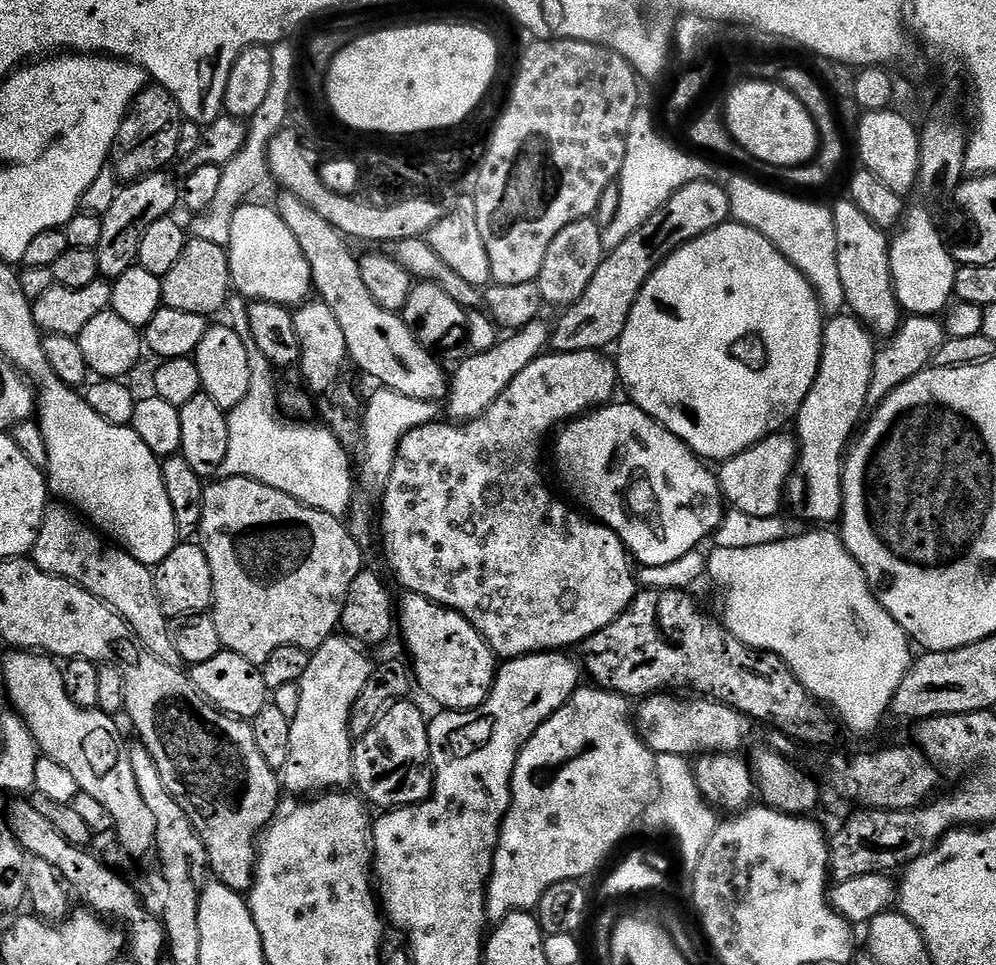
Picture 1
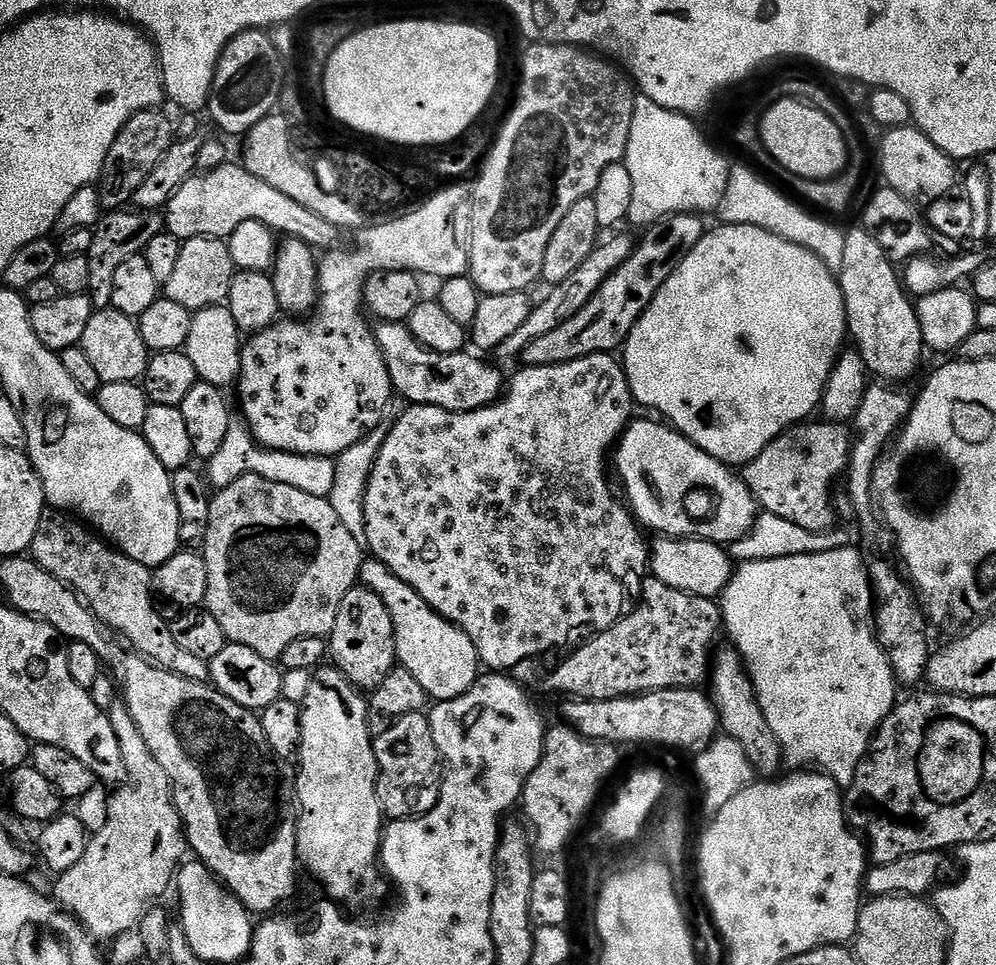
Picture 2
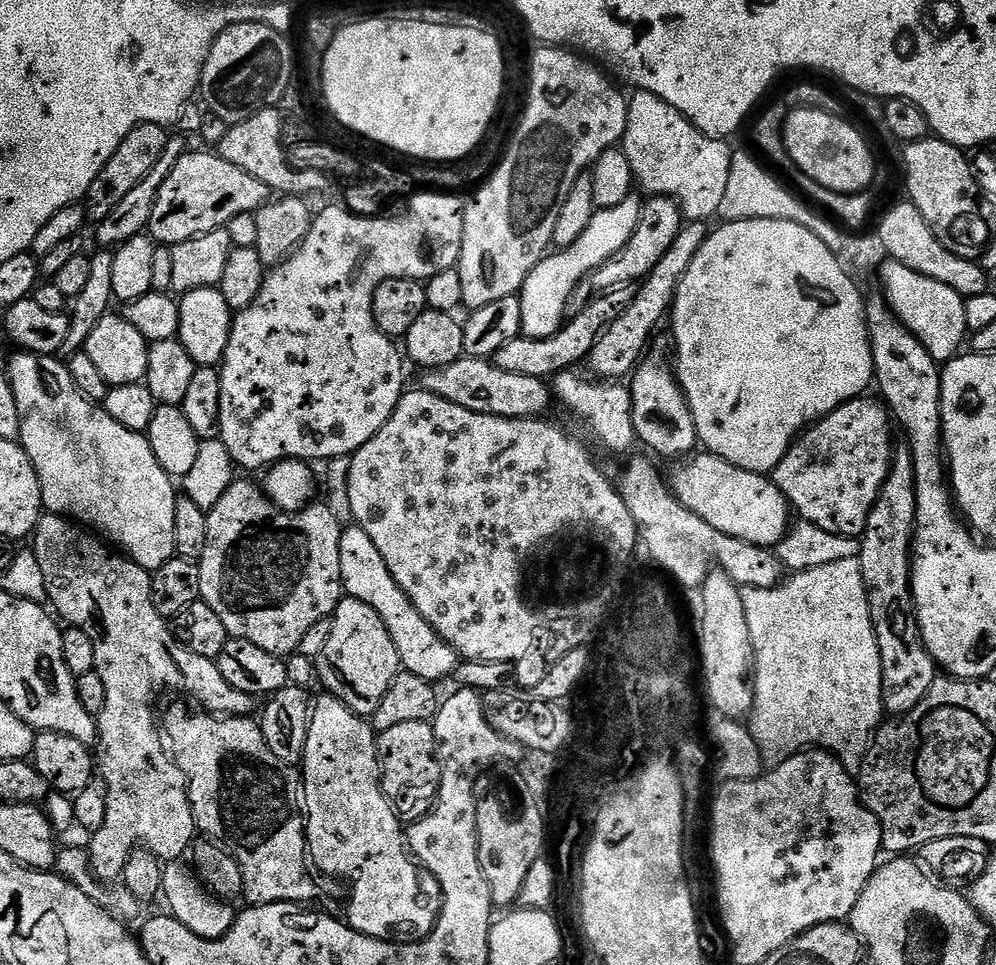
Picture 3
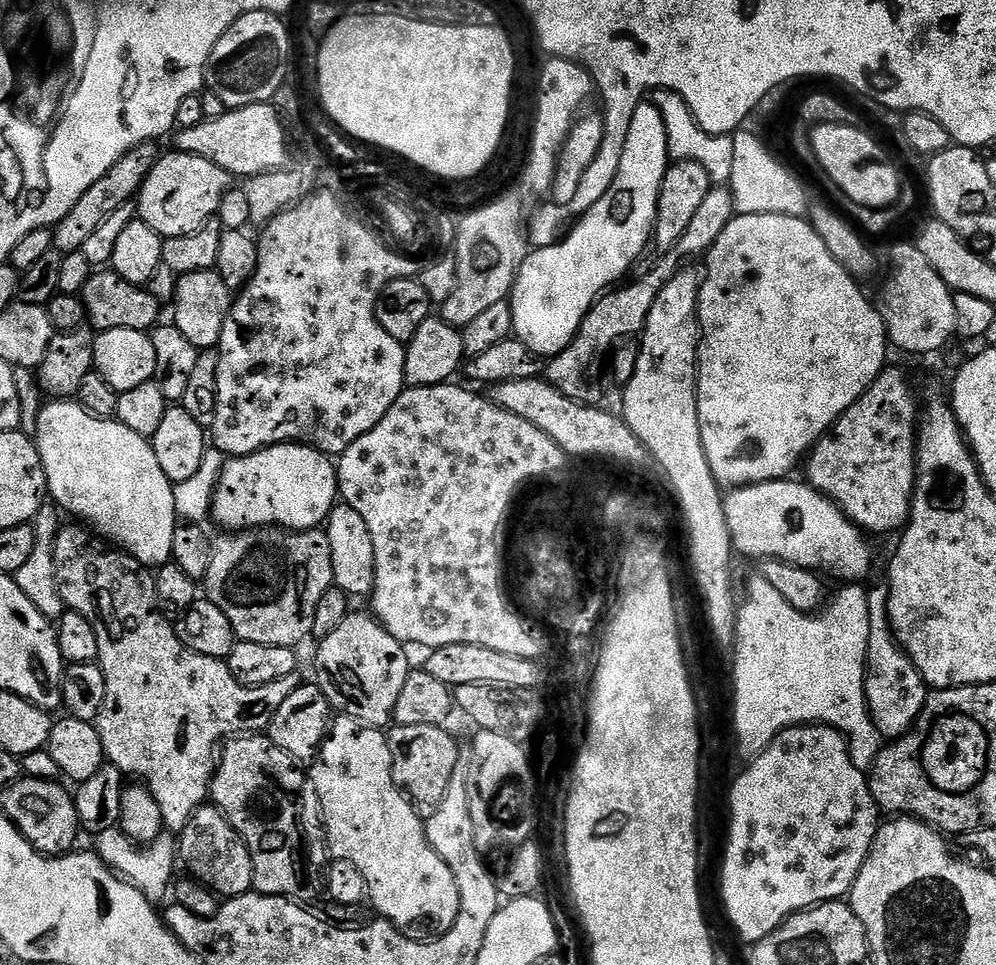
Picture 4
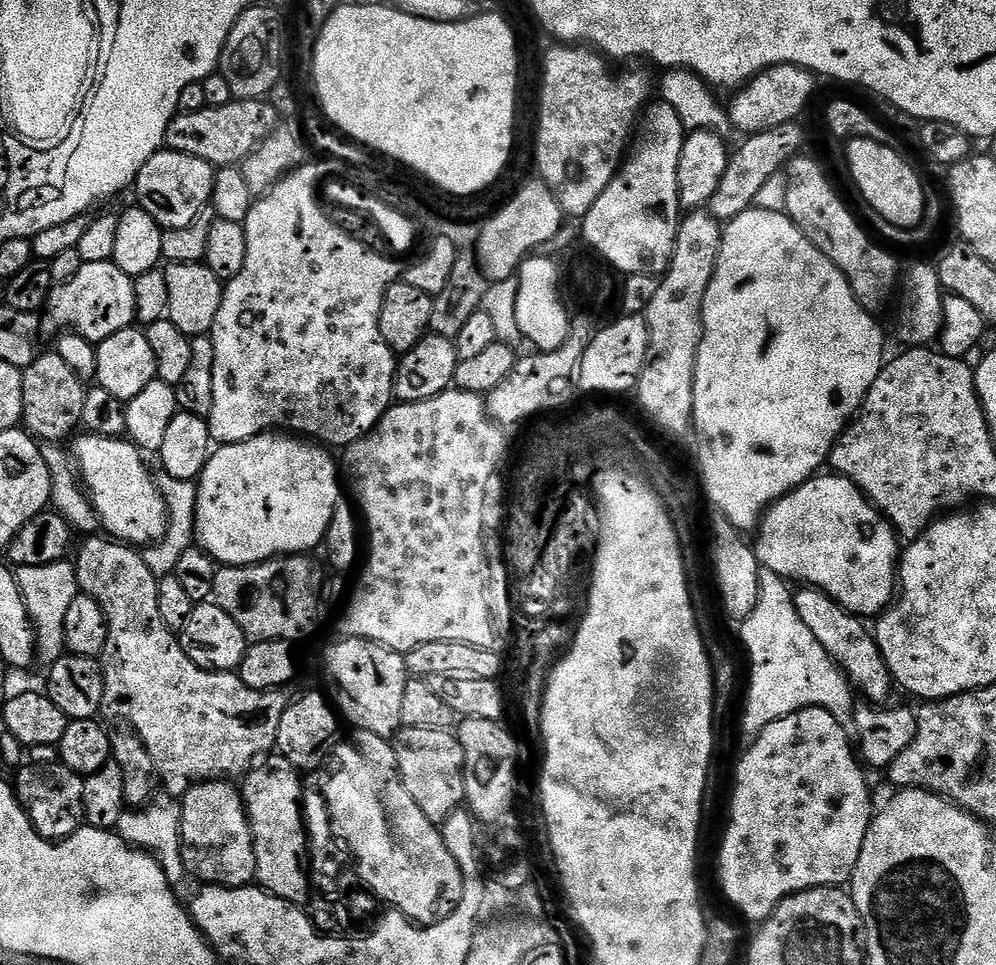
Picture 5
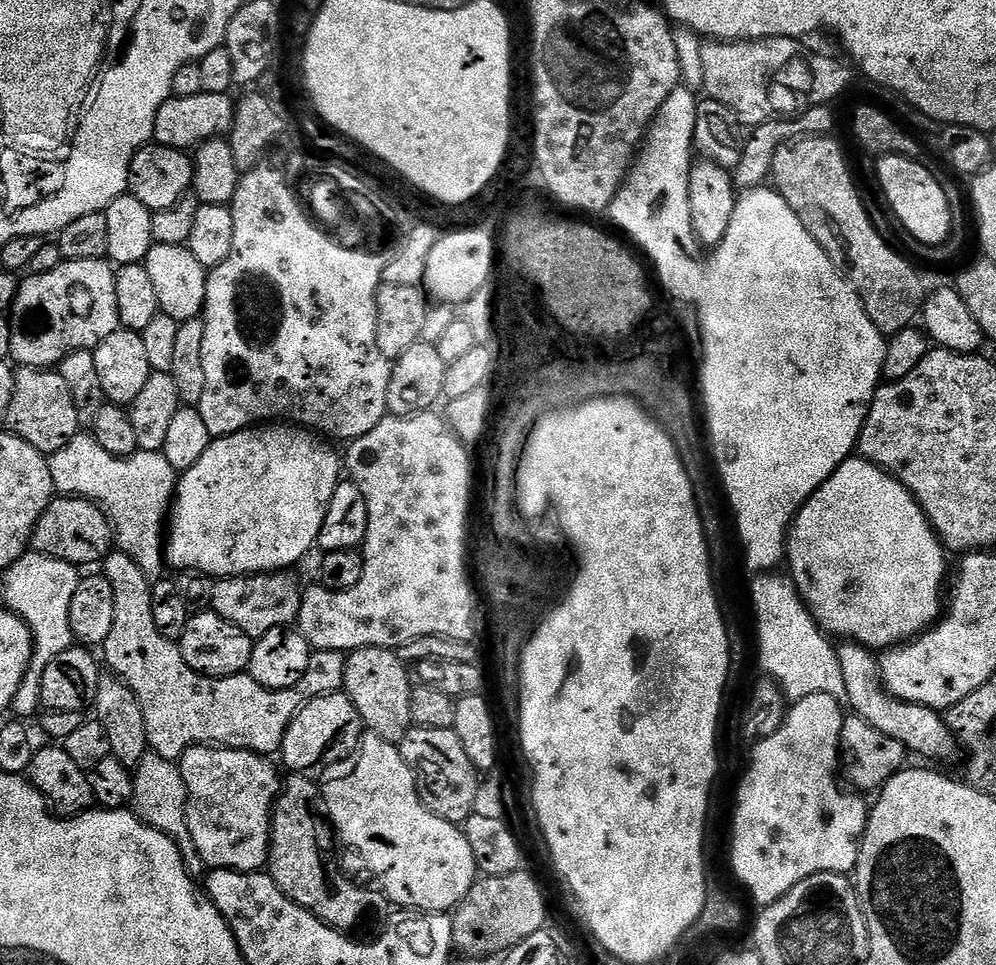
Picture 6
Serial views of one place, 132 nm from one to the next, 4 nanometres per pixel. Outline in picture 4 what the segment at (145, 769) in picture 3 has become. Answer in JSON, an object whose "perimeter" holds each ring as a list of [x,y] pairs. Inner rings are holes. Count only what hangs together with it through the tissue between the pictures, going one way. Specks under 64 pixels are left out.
{"perimeter":[[[61,527],[57,534],[54,574],[65,609],[82,614],[82,618],[94,626],[94,635],[98,638],[98,663],[106,678],[106,702],[102,702],[102,710],[94,723],[104,755],[111,767],[125,777],[136,776],[132,778],[150,790],[154,802],[158,802],[158,810],[162,810],[165,829],[178,834],[209,799],[214,775],[212,747],[241,734],[263,733],[274,718],[276,705],[296,689],[298,680],[290,675],[261,688],[247,688],[230,674],[225,661],[191,652],[178,638],[173,621],[160,613],[155,575],[133,556],[105,542],[87,527],[76,527],[80,528]]]}

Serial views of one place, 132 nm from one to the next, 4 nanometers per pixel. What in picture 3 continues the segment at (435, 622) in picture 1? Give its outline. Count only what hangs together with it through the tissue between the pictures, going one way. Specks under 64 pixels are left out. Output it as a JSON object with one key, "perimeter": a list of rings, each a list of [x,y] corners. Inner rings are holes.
{"perimeter":[[[348,526],[340,533],[338,542],[338,563],[342,565],[342,586],[347,595],[358,598],[358,602],[366,602],[366,606],[374,606],[386,622],[386,630],[390,630],[390,638],[394,638],[394,646],[400,655],[403,671],[418,674],[418,678],[426,678],[433,682],[441,682],[456,671],[458,657],[456,651],[418,614],[418,610],[406,598],[406,594],[394,582],[394,574],[390,574],[390,566],[386,566],[386,558],[378,554],[378,546],[370,539],[370,534],[359,526]]]}

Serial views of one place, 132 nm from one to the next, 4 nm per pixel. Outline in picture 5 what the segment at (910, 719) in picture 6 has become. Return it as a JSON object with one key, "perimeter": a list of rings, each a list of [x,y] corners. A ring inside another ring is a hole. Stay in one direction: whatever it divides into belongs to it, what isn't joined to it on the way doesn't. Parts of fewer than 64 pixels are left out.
{"perimeter":[[[800,586],[795,589],[792,601],[798,610],[798,616],[806,626],[810,626],[810,634],[818,638],[822,650],[830,654],[830,658],[841,672],[848,677],[849,681],[864,695],[865,701],[876,706],[884,706],[889,703],[894,689],[892,675],[888,673],[886,662],[882,658],[882,650],[878,646],[873,629],[868,628],[861,617],[855,616],[850,610],[838,603],[834,598],[830,598],[819,588],[811,586]]]}

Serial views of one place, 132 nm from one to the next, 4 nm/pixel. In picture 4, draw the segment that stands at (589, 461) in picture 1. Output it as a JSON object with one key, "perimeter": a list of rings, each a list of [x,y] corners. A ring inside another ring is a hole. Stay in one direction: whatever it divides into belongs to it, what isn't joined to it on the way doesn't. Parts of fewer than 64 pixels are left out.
{"perimeter":[[[793,478],[767,480],[764,484],[745,484],[742,488],[731,489],[731,491],[724,496],[724,513],[726,514],[728,529],[732,535],[733,549],[735,549],[739,555],[741,552],[742,555],[749,556],[750,559],[756,560],[755,562],[781,560],[787,564],[793,564],[799,568],[805,568],[807,572],[823,574],[825,577],[833,576],[834,579],[840,580],[839,582],[864,582],[864,579],[868,576],[868,571],[872,568],[872,552],[868,549],[867,542],[864,541],[864,539],[866,539],[865,533],[848,519],[848,516],[845,515],[833,500],[829,500],[827,496],[823,496],[822,493],[816,491],[811,484],[807,482],[801,482],[801,484],[799,484],[798,481],[792,479]]]}

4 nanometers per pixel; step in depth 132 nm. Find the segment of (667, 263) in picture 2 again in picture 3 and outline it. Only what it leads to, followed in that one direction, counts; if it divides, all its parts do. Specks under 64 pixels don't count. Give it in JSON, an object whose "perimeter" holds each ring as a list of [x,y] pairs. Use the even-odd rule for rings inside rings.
{"perimeter":[[[631,287],[614,290],[614,294],[606,294],[602,298],[591,300],[581,312],[575,313],[564,327],[559,328],[550,338],[530,338],[521,334],[518,338],[514,338],[514,342],[506,342],[506,346],[498,350],[494,362],[510,374],[527,374],[529,378],[538,378],[542,381],[575,369],[587,361],[598,338],[602,338],[605,330],[631,306],[635,297],[636,288]]]}

